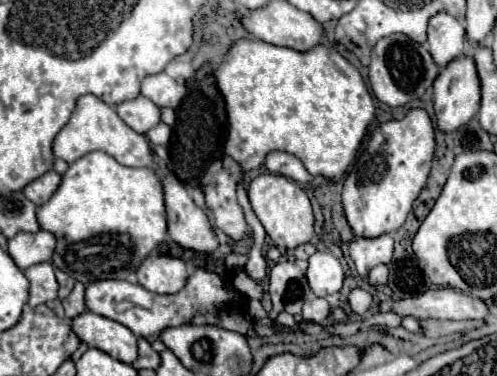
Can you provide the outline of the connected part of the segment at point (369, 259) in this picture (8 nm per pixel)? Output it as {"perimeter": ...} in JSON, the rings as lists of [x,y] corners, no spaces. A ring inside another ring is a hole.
{"perimeter":[[[353,235],[349,241],[349,259],[353,261],[357,273],[365,277],[375,265],[389,263],[393,257],[393,237],[379,235],[379,237],[359,237]]]}

